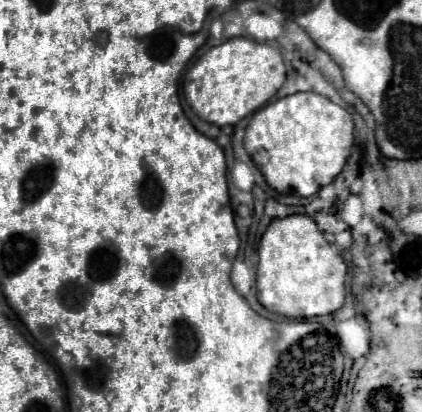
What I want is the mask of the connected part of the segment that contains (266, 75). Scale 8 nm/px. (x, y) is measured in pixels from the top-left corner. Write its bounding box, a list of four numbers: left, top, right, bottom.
[184,37,284,127]

